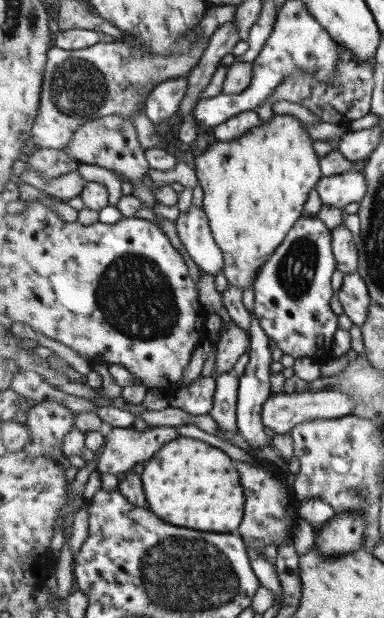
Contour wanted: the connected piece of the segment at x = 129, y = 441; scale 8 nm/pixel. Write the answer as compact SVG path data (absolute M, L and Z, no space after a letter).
M147 426L145 431L132 427L113 427L106 435L107 444L98 456L99 473L124 474L136 464L145 464L166 444L178 439L176 428Z

